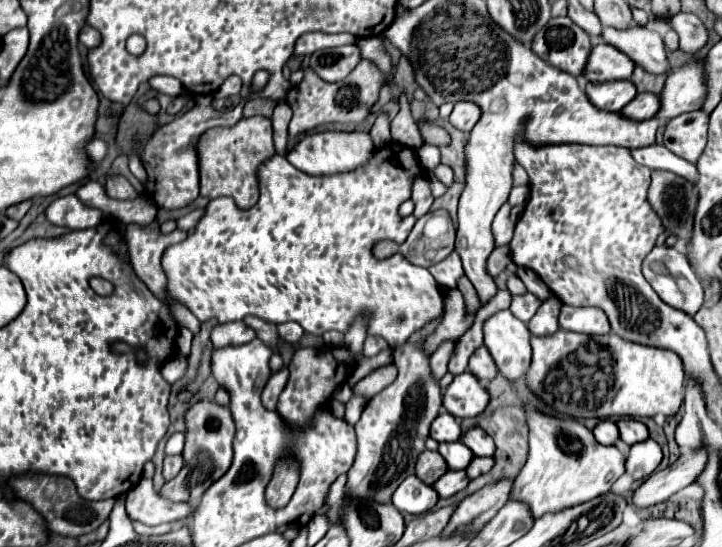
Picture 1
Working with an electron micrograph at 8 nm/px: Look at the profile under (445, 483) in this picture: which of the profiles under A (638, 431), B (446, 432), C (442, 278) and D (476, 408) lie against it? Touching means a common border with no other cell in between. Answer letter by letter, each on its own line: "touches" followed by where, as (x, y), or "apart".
A: apart
B: apart
C: apart
D: apart

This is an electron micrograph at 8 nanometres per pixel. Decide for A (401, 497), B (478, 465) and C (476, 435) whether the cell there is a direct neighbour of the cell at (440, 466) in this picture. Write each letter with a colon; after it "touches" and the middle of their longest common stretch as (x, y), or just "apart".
A: touches (422, 480)
B: apart
C: apart

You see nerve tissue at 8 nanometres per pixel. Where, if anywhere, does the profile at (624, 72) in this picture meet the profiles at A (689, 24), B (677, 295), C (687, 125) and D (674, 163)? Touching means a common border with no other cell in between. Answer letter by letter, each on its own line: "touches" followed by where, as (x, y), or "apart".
A: apart
B: apart
C: apart
D: apart

